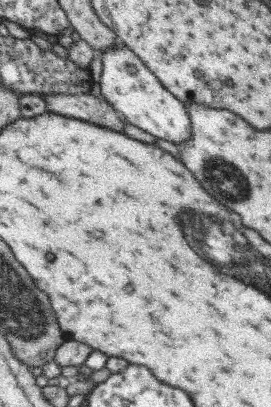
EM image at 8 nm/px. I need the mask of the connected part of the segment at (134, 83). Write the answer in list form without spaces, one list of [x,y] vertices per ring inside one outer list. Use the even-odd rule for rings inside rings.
[[[112,45],[97,55],[102,64],[98,81],[100,95],[114,111],[122,115],[123,121],[142,129],[155,139],[173,144],[190,139],[190,122],[185,106],[162,87],[162,83],[138,61],[134,53],[130,53],[124,45],[120,45],[120,49]]]

